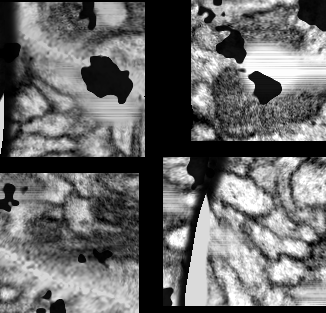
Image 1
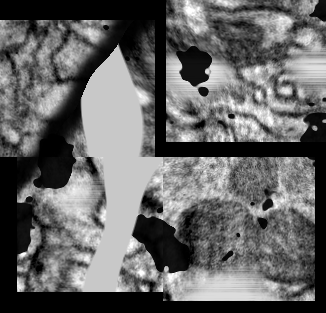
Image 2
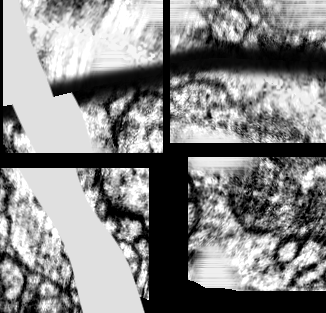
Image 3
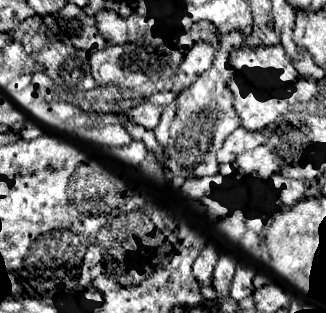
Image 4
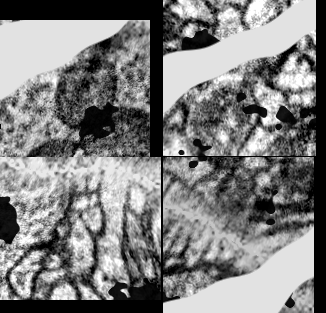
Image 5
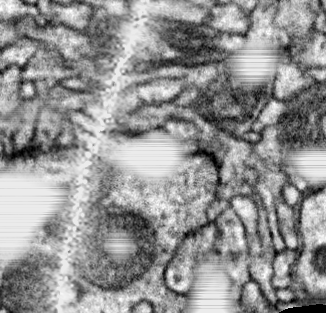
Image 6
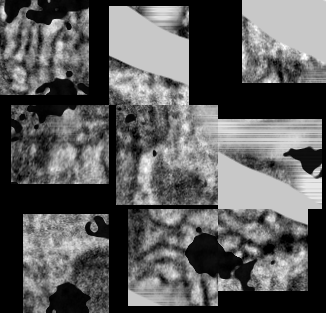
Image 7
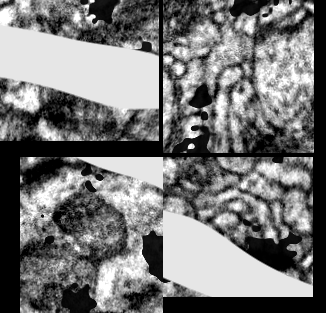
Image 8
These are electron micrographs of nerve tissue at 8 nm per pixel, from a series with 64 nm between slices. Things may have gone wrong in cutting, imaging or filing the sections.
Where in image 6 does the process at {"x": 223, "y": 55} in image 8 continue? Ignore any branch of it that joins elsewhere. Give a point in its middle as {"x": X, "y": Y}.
{"x": 232, "y": 170}

